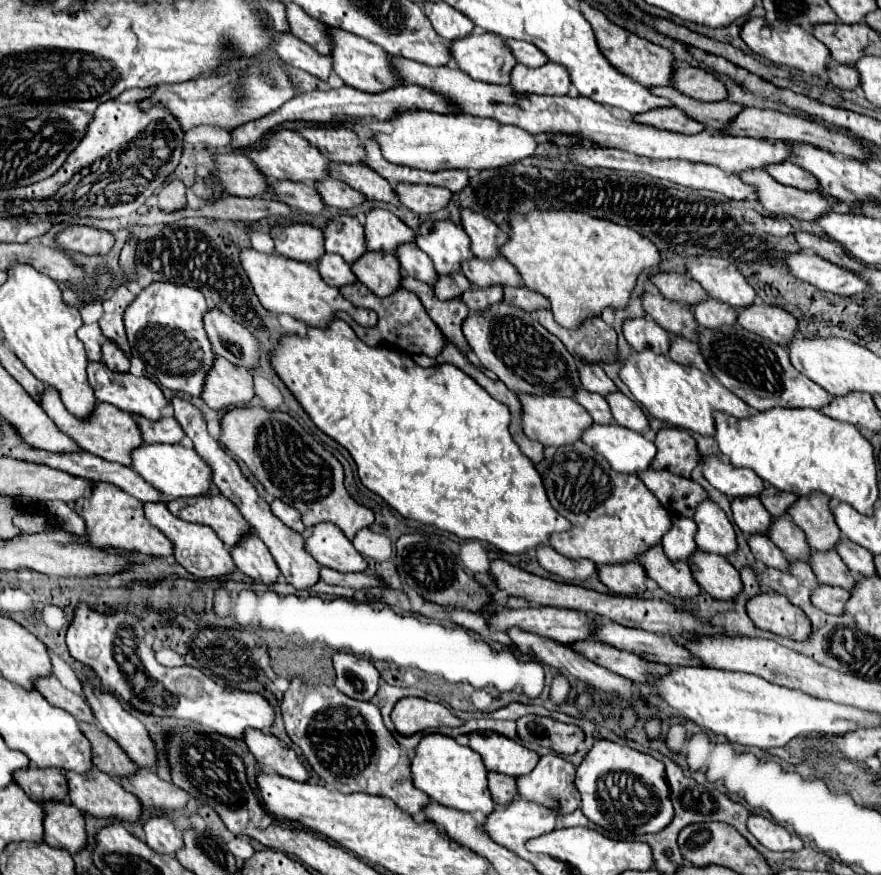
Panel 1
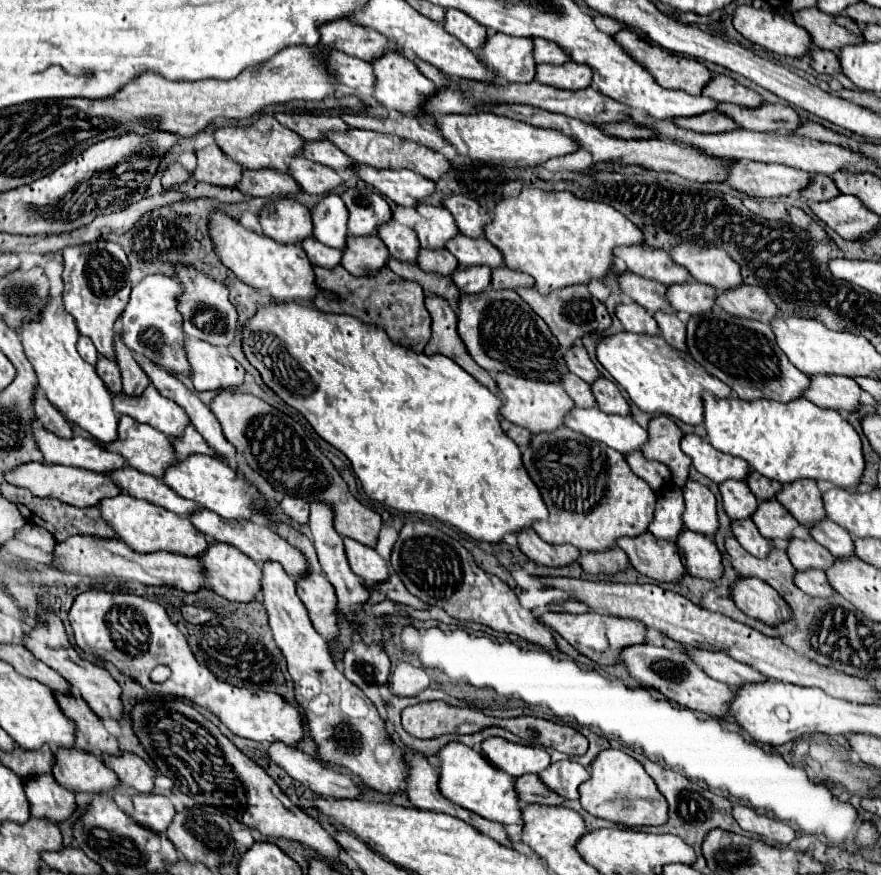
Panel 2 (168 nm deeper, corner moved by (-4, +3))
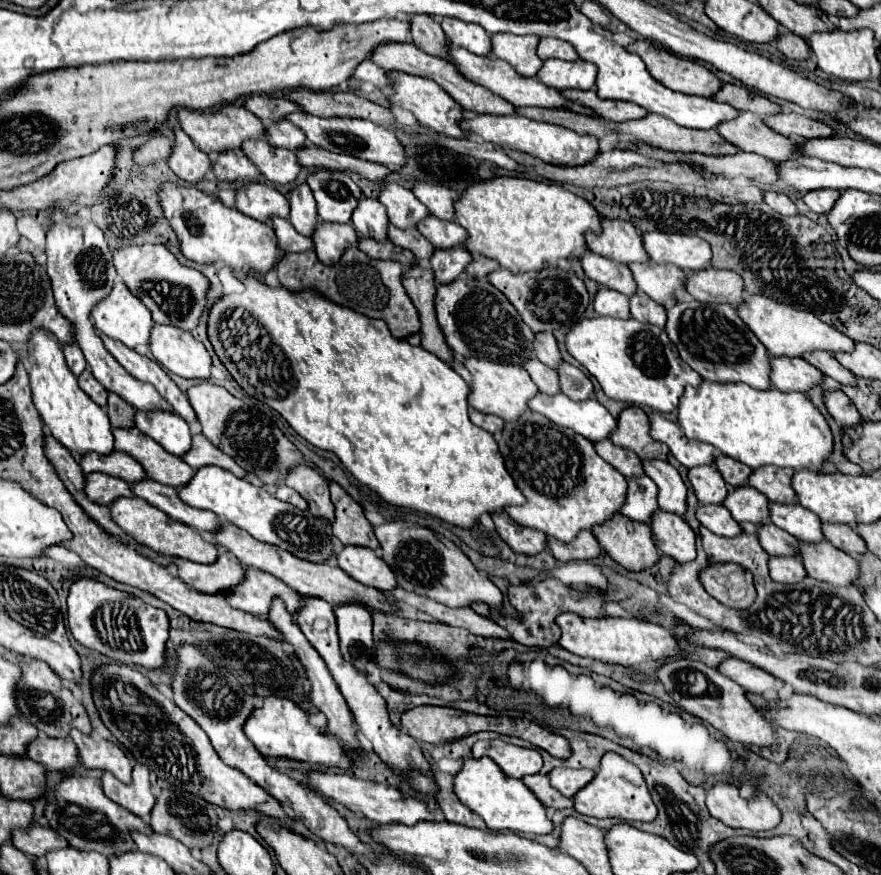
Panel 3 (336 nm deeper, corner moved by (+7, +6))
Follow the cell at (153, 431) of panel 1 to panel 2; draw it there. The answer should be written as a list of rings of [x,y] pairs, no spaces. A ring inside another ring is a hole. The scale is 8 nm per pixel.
[[[188,424],[182,432],[182,436],[172,438],[172,448],[176,450],[178,456],[190,456],[190,454],[210,454],[214,456],[212,448],[208,448],[208,444],[204,442],[204,438],[196,432],[196,428],[192,424]]]

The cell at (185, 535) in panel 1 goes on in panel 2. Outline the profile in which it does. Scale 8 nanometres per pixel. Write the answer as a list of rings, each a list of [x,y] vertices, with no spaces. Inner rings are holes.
[[[210,542],[208,548],[198,556],[198,560],[202,564],[206,584],[216,594],[220,594],[220,596],[224,596],[232,602],[250,602],[250,600],[256,598],[256,594],[260,590],[260,566],[254,560],[250,560],[248,556],[244,556],[232,544]]]

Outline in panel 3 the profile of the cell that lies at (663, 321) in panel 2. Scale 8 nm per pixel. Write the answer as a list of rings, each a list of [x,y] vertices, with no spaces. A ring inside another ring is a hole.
[[[633,293],[629,297],[629,307],[631,307],[631,317],[635,317],[637,321],[645,321],[645,323],[657,325],[661,329],[665,327],[667,313],[665,313],[663,305],[645,297],[645,293]]]

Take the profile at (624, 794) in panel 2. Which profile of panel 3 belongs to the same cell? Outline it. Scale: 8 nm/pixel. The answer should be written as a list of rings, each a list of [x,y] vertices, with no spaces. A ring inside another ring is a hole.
[[[617,753],[603,755],[601,769],[597,771],[595,779],[587,787],[583,787],[573,797],[573,801],[575,801],[575,809],[581,815],[589,815],[589,817],[597,817],[597,819],[617,817],[623,821],[653,821],[657,817],[657,807],[653,805],[653,799],[649,797],[641,771]]]

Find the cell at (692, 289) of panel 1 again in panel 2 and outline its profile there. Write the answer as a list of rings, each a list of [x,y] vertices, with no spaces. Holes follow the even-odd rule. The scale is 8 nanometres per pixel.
[[[648,244],[632,248],[616,248],[616,256],[626,262],[630,272],[666,286],[684,284],[692,278],[690,272],[686,272],[680,264],[676,264],[668,252],[652,250]]]

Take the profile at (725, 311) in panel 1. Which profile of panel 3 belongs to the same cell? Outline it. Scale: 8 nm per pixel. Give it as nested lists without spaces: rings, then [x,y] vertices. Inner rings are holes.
[[[631,263],[629,265],[639,291],[647,293],[653,301],[665,303],[673,297],[673,291],[685,287],[685,271],[671,263]]]

